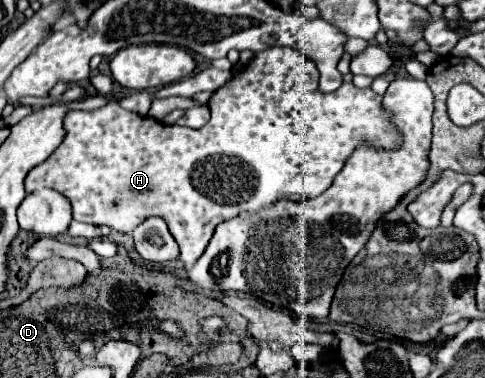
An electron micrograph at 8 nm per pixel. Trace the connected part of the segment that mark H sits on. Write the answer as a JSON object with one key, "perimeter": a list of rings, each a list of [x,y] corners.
{"perimeter":[[[272,47],[266,51],[256,53],[254,61],[236,77],[232,77],[226,85],[222,85],[218,91],[214,91],[208,101],[208,106],[211,113],[208,125],[204,125],[202,129],[184,129],[180,125],[164,125],[152,117],[144,117],[132,111],[122,109],[118,103],[108,103],[96,111],[70,111],[66,113],[66,135],[62,139],[62,143],[56,147],[56,151],[52,151],[52,155],[46,159],[46,163],[36,165],[28,177],[24,180],[24,187],[27,194],[36,191],[36,189],[50,188],[60,191],[64,197],[70,199],[72,209],[74,209],[74,219],[76,221],[84,221],[84,223],[92,223],[92,225],[108,225],[114,231],[120,233],[132,233],[134,227],[138,227],[144,219],[158,215],[166,221],[172,237],[176,239],[176,243],[180,245],[180,259],[186,267],[194,265],[196,259],[204,253],[208,241],[212,239],[212,233],[216,229],[218,223],[222,223],[224,219],[232,219],[236,215],[240,215],[242,211],[256,211],[264,205],[272,205],[284,197],[294,197],[300,195],[296,199],[310,199],[320,195],[322,191],[326,191],[330,187],[330,183],[334,181],[336,173],[344,167],[346,159],[352,155],[352,151],[356,151],[360,145],[370,145],[378,151],[394,151],[402,145],[402,133],[396,129],[396,125],[392,123],[392,113],[388,113],[382,105],[382,95],[374,93],[370,87],[368,89],[358,89],[352,83],[344,83],[340,89],[336,89],[334,93],[320,93],[318,89],[319,72],[315,63],[308,61],[296,49],[290,47]]]}

